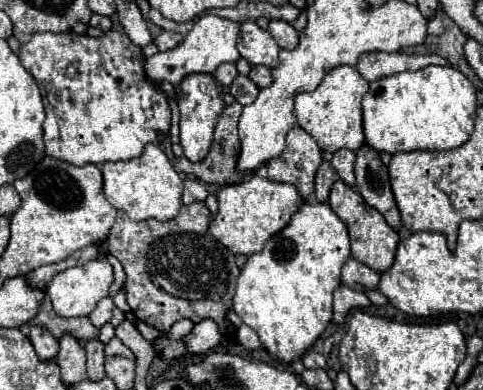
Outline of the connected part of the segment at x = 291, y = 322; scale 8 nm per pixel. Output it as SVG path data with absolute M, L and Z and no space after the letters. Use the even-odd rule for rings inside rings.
M304 200L290 222L274 234L264 250L244 264L234 312L256 330L264 348L284 362L292 362L308 350L332 320L332 292L340 284L340 268L350 258L350 236L336 212L318 200Z

